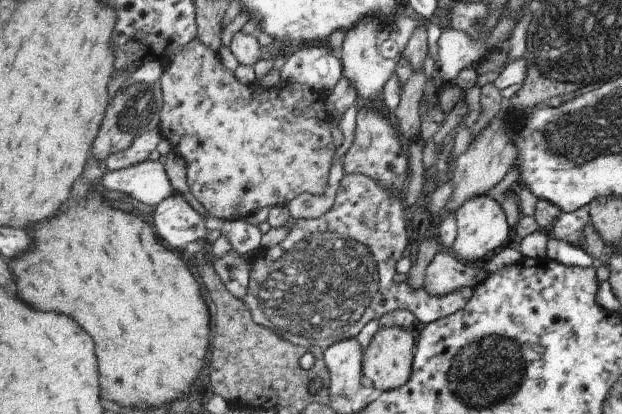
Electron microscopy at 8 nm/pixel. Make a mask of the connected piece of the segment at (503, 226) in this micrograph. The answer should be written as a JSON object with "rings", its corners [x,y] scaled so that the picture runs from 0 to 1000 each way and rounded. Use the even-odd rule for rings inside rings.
{"rings":[[[785,469],[762,473],[733,507],[733,551],[736,551],[736,560],[733,560],[733,580],[723,599],[723,609],[727,609],[727,618],[730,614],[743,618],[752,638],[772,638],[775,623],[781,614],[791,614],[791,604],[804,599],[817,570],[817,541],[810,531],[807,498]]]}

